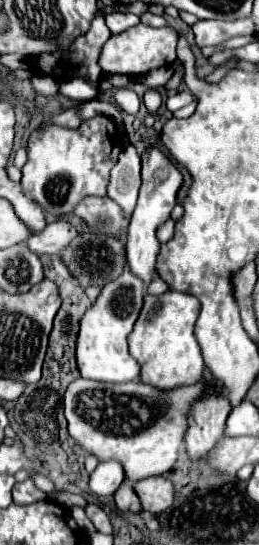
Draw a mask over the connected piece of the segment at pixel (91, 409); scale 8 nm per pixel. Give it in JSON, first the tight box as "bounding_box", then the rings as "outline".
{"bounding_box":[63,379,215,481],"outline":[[[77,379],[67,387],[63,397],[65,417],[69,421],[69,435],[89,453],[99,457],[99,461],[105,461],[105,459],[121,461],[129,481],[141,481],[153,475],[165,475],[173,469],[177,461],[177,451],[185,445],[185,431],[189,427],[187,419],[191,409],[195,407],[197,401],[201,401],[201,397],[209,395],[211,391],[215,391],[215,387],[205,379],[197,381],[195,385],[175,387],[169,391],[161,391],[141,381],[113,385],[113,383],[101,383],[91,379]]]}

